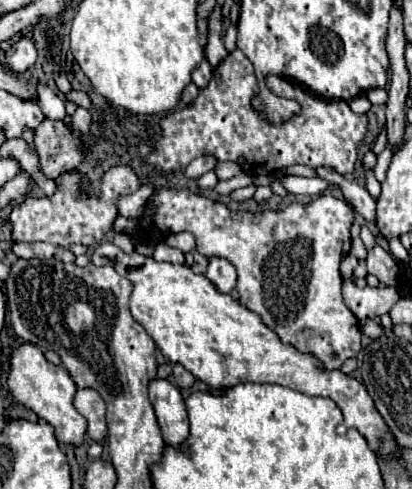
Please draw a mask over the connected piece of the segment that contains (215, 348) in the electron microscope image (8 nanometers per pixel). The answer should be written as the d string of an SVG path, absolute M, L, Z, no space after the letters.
M109 241L93 247L89 261L95 267L109 265L133 283L133 319L143 325L171 363L183 365L189 373L193 373L195 379L207 383L211 389L233 387L237 383L277 383L305 395L329 397L341 407L345 425L363 433L377 455L395 447L391 433L387 431L381 415L375 411L363 383L341 373L339 369L323 371L315 357L303 355L295 351L295 347L279 343L275 333L263 325L253 311L247 311L239 301L233 301L231 295L219 293L213 283L209 283L203 275L193 273L191 267L161 263L137 251L125 253Z

